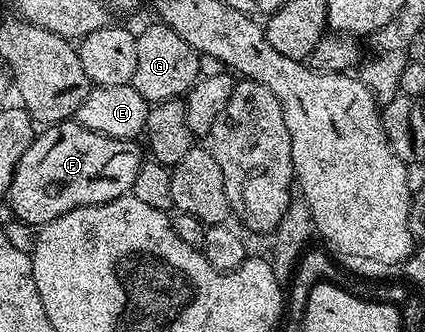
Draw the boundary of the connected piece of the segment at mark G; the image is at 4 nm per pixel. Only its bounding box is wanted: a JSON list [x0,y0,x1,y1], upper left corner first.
[131,22,199,105]

